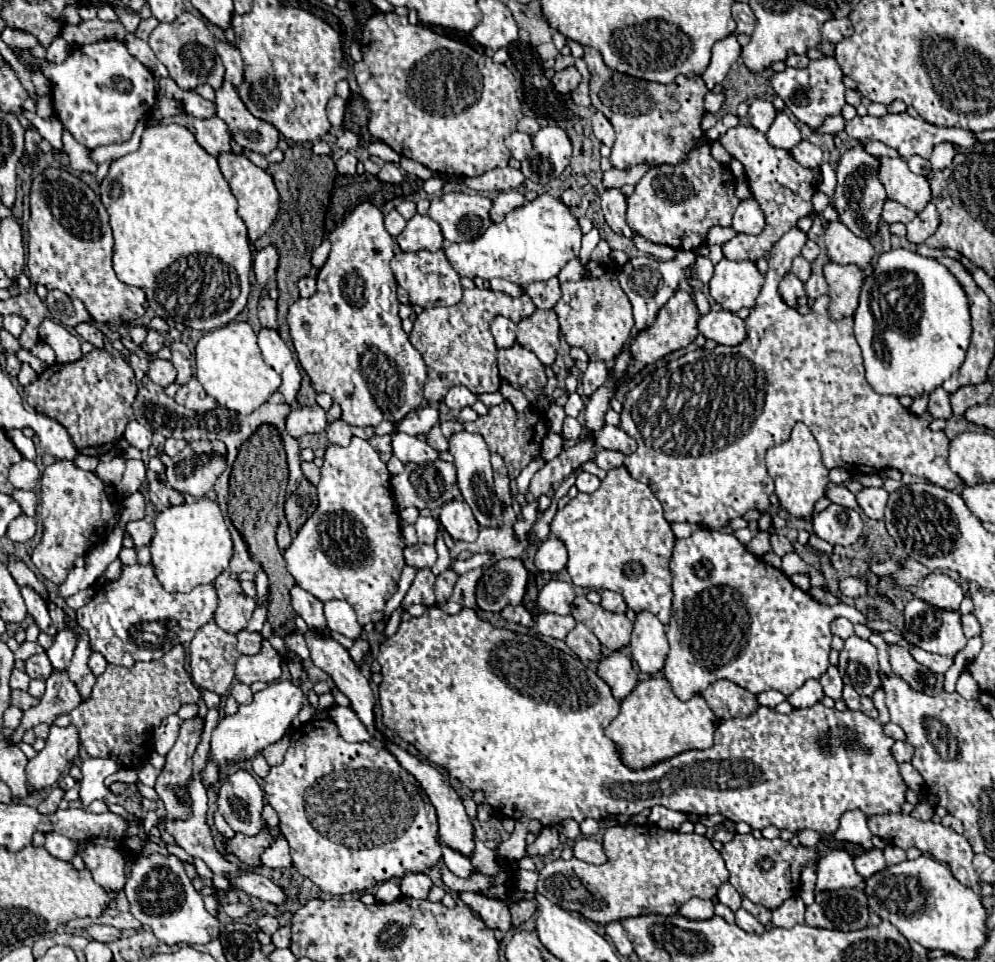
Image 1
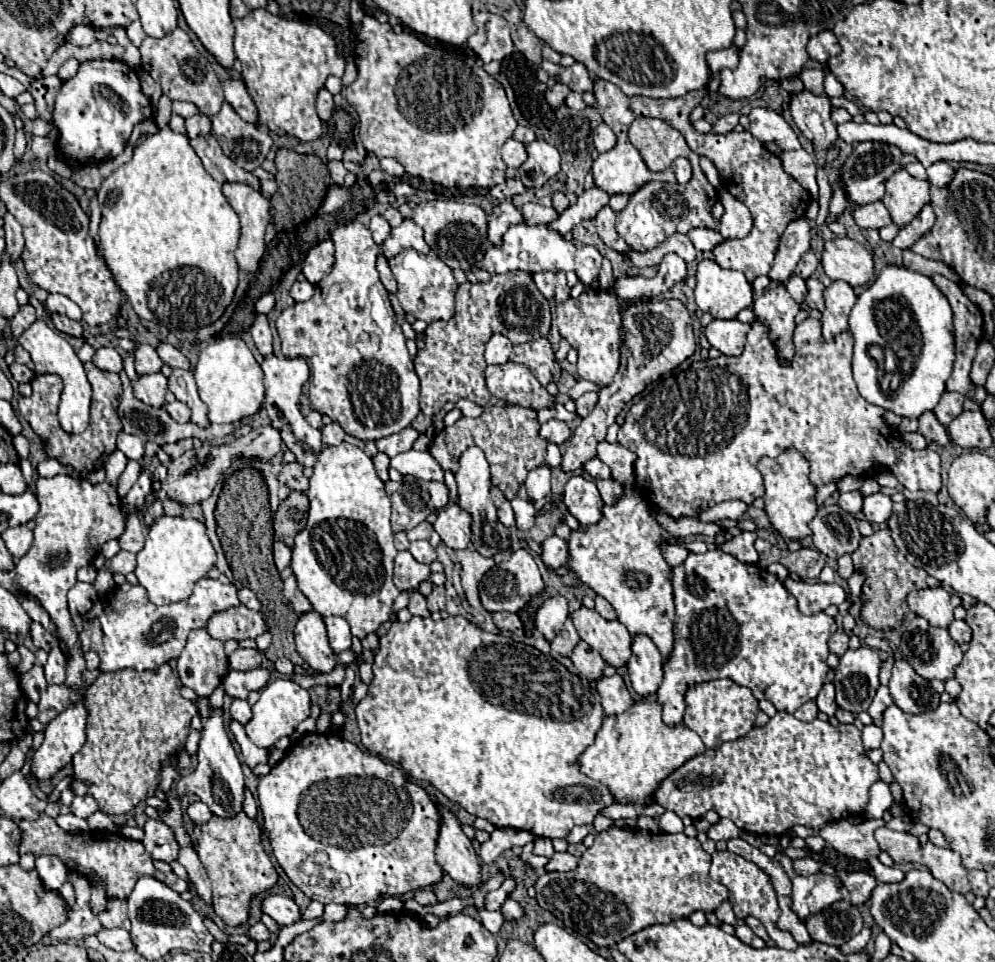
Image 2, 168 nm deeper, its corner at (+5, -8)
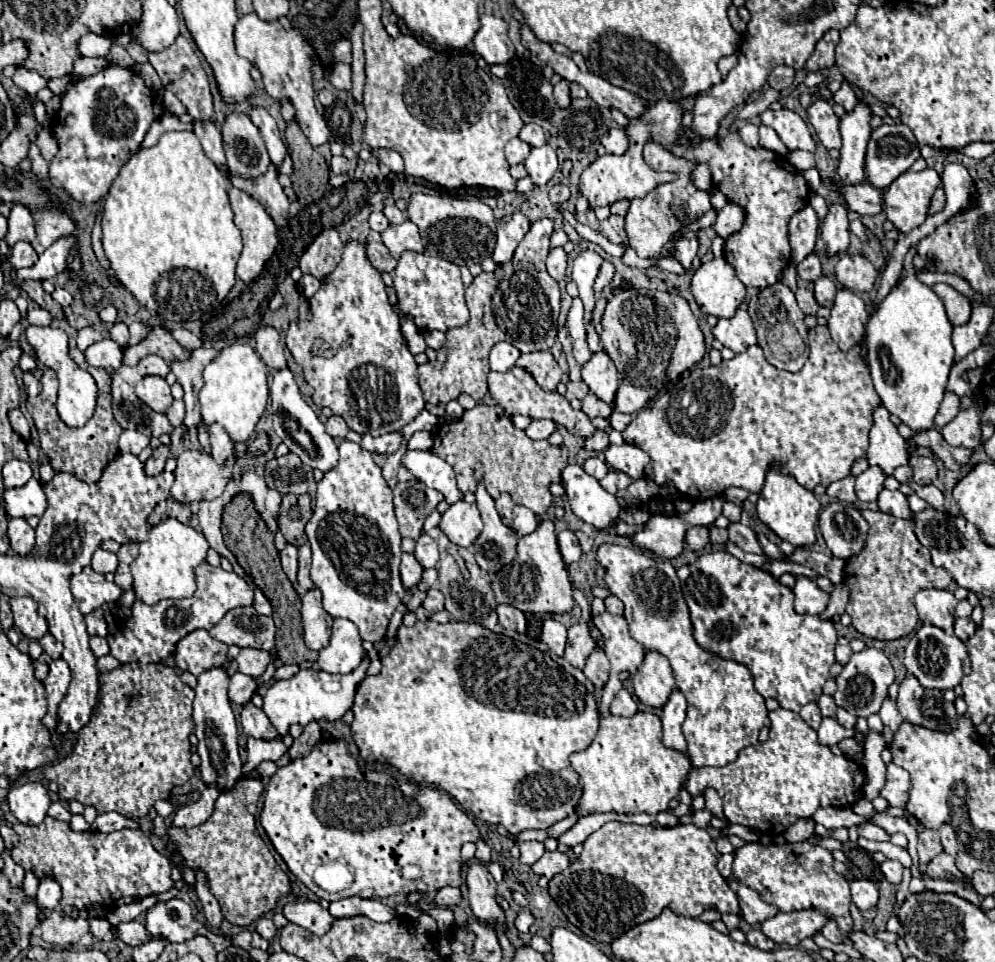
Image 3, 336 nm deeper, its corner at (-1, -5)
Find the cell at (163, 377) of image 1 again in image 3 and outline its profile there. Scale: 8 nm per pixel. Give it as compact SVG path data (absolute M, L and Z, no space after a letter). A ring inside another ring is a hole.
M148 375L136 383L136 395L142 403L146 403L156 413L164 413L172 403L170 385L166 383L166 379L154 375Z

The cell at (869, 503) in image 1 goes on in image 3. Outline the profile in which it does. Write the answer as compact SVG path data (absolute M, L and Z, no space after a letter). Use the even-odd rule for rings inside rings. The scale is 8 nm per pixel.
M884 489L878 495L878 507L880 507L880 511L884 511L888 515L894 515L894 517L900 517L900 519L910 519L912 517L912 511L908 507L908 499L900 491Z

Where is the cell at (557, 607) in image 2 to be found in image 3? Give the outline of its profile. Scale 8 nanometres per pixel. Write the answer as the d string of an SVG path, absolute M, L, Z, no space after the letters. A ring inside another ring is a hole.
M556 619L544 621L540 639L542 639L542 643L548 645L548 649L554 655L558 655L558 657L564 655L564 647L566 647L566 627L560 621L556 621Z

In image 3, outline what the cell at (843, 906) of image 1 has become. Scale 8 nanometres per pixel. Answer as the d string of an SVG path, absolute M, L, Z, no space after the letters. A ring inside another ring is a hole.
M832 919L824 925L824 929L822 929L822 935L828 939L828 941L832 941L832 943L840 943L842 941L842 935L840 935L840 929L836 927L836 923L832 923Z

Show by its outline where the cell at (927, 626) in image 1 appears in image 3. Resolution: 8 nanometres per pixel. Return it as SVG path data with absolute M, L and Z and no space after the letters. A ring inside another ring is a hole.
M922 625L910 637L910 641L906 645L904 667L910 675L914 675L920 681L922 687L938 689L938 691L954 689L956 685L960 685L962 677L966 677L972 671L964 643L960 639L956 639L956 635L946 635L944 631L940 631L934 625Z

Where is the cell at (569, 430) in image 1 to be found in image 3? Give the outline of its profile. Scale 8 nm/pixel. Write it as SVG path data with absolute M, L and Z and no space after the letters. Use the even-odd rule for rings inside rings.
M534 419L524 431L530 439L548 439L550 433L556 431L556 423L552 423L550 419Z

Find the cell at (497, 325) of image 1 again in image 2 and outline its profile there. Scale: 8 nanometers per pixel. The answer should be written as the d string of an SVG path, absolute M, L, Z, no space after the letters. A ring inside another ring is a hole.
M494 334L488 344L484 358L488 364L506 364L512 354L512 342L504 334Z

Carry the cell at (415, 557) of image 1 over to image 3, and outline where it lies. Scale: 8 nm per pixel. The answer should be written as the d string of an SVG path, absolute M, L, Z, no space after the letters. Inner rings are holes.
M404 553L402 555L402 563L400 563L400 579L402 579L402 585L406 589L412 589L420 581L420 575L422 575L422 567L416 561L416 557L410 555L410 553Z

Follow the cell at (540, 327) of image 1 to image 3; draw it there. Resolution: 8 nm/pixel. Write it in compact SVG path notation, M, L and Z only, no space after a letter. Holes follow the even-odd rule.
M536 351L536 353L528 353L528 355L520 355L516 365L526 369L544 391L556 391L562 371L560 371L556 359L552 357L552 353Z

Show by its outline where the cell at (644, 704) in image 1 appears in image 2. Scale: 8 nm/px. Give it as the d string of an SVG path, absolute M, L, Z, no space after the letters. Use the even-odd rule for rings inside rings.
M638 700L626 712L606 716L594 746L580 756L580 770L610 788L620 804L650 804L658 784L686 760L706 750L700 736L684 724L668 726L662 722L662 704L658 700Z

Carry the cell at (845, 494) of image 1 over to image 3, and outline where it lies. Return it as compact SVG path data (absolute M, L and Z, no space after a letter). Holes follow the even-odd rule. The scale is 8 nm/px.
M868 467L856 477L856 497L860 501L876 501L878 493L884 489L884 479L888 475L880 467Z

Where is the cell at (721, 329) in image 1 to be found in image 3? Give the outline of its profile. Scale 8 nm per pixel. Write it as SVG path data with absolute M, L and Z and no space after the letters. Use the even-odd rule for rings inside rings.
M738 309L730 319L718 319L714 337L724 347L730 347L734 353L742 353L750 345L756 345L756 331L750 315L744 309Z

